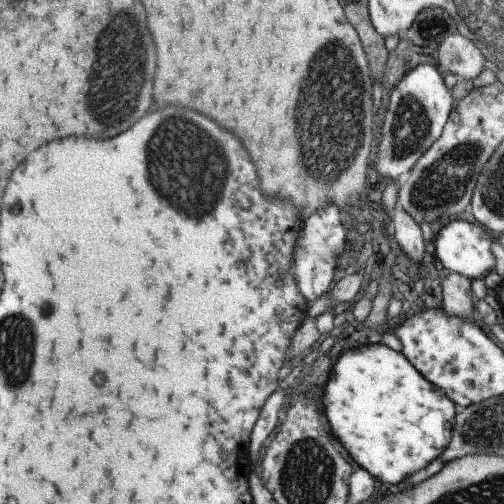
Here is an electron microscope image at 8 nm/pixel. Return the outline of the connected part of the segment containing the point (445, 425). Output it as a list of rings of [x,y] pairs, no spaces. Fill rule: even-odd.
[[[384,343],[362,345],[340,355],[328,373],[328,380],[325,382],[325,385],[321,385],[321,395],[319,397],[321,403],[324,404],[324,412],[331,422],[332,432],[335,433],[336,436],[340,436],[341,443],[348,449],[348,452],[352,453],[352,458],[356,460],[358,466],[368,471],[376,480],[384,482],[384,484],[397,484],[402,486],[408,478],[416,474],[419,470],[422,470],[427,464],[430,464],[432,460],[442,457],[453,435],[456,416],[455,404],[449,399],[445,392],[442,392],[437,386],[434,386],[429,380],[426,380],[426,378],[406,360],[406,357],[400,351],[394,351],[384,345]]]

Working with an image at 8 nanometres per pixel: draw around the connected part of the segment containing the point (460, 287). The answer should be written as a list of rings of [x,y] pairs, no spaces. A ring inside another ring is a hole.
[[[451,272],[441,278],[442,310],[453,317],[470,321],[471,312],[476,302],[472,300],[471,280],[462,273]]]

